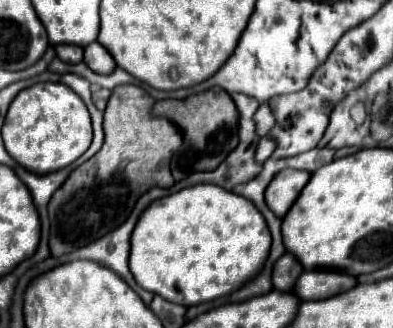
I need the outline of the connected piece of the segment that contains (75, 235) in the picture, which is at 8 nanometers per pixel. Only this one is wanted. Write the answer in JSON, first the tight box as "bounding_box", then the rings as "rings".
{"bounding_box":[49,85,181,257],"rings":[[[119,85],[113,89],[105,109],[103,147],[89,161],[81,163],[49,201],[51,255],[59,257],[63,253],[71,253],[95,241],[97,237],[103,237],[127,219],[141,193],[155,185],[173,185],[169,161],[181,145],[181,133],[169,119],[153,117],[153,125],[147,127],[151,119],[151,107],[143,105],[153,103],[153,97],[141,87]]]}

